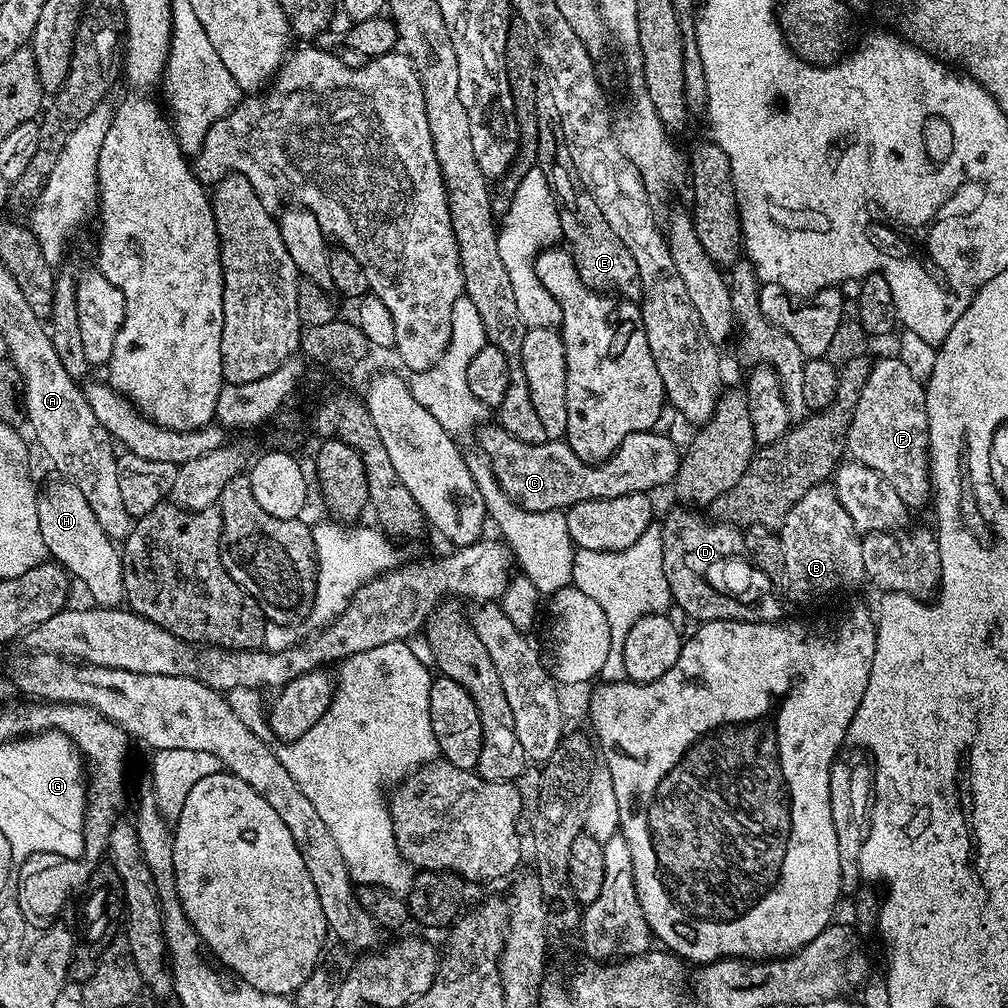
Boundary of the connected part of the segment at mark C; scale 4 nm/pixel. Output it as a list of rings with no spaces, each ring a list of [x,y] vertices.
[[[496,422],[485,423],[475,436],[481,454],[488,459],[486,466],[500,489],[527,512],[558,512],[570,509],[578,502],[618,498],[629,492],[651,493],[652,488],[671,485],[675,481],[682,455],[668,434],[660,430],[635,432],[622,438],[618,450],[599,464],[582,462],[563,439],[527,444],[514,438]]]

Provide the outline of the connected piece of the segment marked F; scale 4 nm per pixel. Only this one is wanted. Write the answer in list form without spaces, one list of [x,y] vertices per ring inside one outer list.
[[[895,355],[888,356],[885,360],[875,361],[854,408],[846,445],[855,463],[865,464],[867,468],[878,473],[896,491],[896,496],[902,498],[902,502],[912,510],[922,507],[927,500],[929,503],[933,495],[924,389],[925,385],[918,378],[914,378],[914,374],[910,374],[910,366],[906,366],[906,362],[902,362]]]

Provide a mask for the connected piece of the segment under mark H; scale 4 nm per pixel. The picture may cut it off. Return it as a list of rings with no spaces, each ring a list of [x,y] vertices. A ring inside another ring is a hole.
[[[63,477],[54,478],[37,493],[38,526],[48,553],[71,577],[77,577],[86,586],[95,605],[117,607],[125,597],[123,555],[102,530],[82,490]]]

